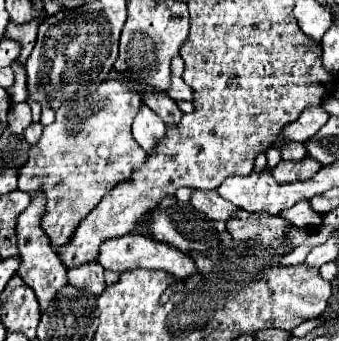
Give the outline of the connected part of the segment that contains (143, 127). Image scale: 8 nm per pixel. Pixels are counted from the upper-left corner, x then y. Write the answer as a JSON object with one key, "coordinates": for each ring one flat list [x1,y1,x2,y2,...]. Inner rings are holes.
{"coordinates":[[142,104,138,116,134,118,132,132,134,132,134,140,144,148,144,152,152,154,156,144,166,134,166,124,162,122,162,118,158,114,154,114,148,106]]}

